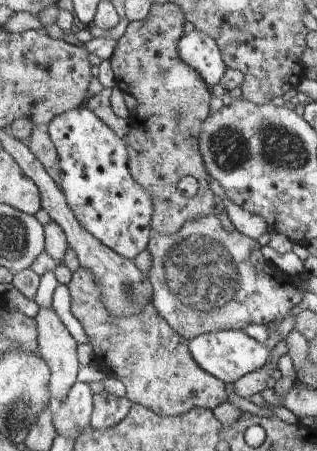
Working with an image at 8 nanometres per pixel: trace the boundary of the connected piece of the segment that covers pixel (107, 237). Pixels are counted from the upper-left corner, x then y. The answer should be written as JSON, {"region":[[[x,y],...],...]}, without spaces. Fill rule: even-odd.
{"region":[[[82,104],[75,109],[56,115],[47,124],[47,133],[55,145],[59,157],[58,188],[64,195],[65,203],[72,211],[80,228],[89,232],[97,241],[128,260],[133,260],[138,252],[147,248],[152,216],[152,198],[141,184],[136,183],[128,173],[128,156],[123,139],[120,139],[104,122]]]}

